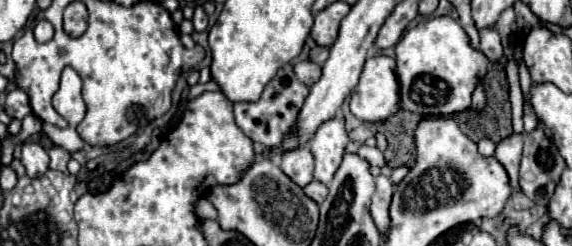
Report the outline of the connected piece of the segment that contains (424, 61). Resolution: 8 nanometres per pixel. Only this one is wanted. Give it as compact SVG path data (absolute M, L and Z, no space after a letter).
M433 17L403 33L395 45L401 107L421 117L449 117L467 111L477 77L487 71L489 61L475 51L461 25L451 17Z

